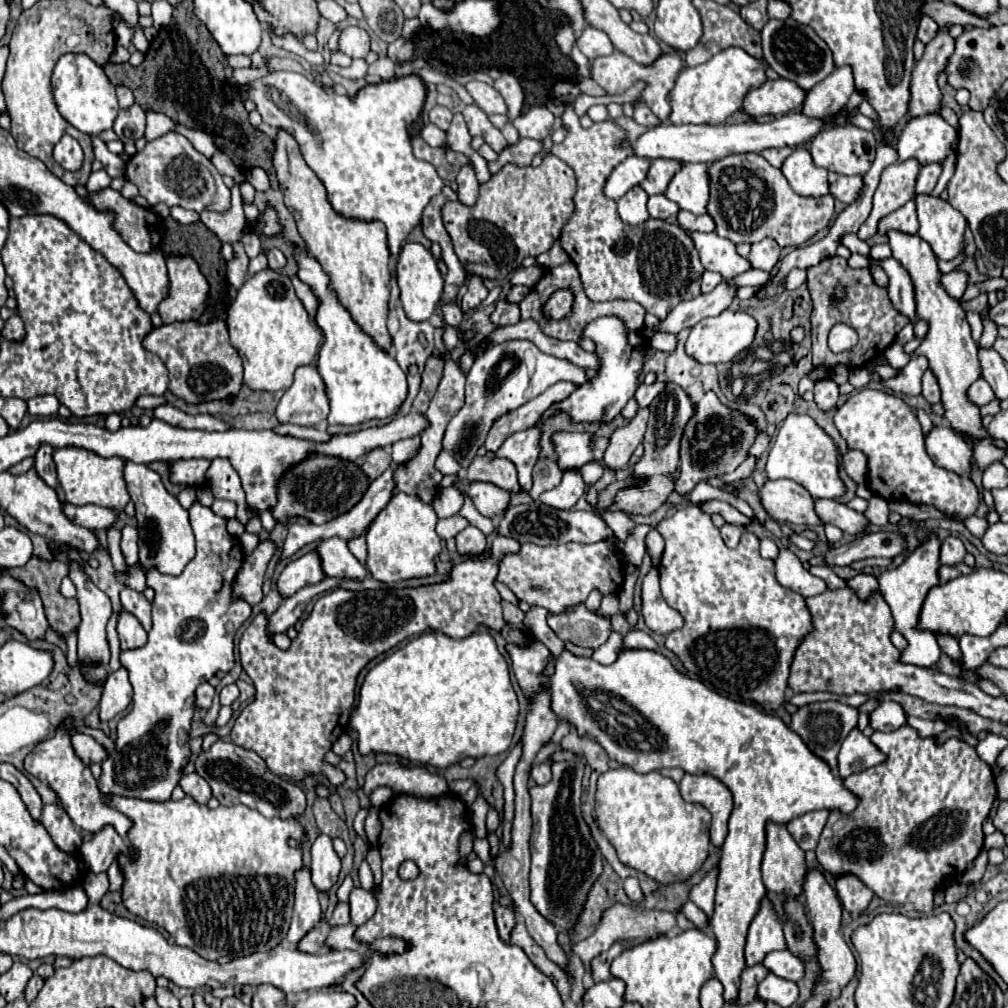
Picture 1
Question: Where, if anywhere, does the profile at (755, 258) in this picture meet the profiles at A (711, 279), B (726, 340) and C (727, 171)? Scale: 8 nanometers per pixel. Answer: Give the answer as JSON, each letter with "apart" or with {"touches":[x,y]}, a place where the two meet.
{"A":"apart","B":"apart","C":{"touches":[771,238]}}

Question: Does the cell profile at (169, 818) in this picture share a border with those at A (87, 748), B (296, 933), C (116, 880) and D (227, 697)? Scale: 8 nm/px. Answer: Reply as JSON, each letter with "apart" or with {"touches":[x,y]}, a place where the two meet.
{"A":"apart","B":{"touches":[293,903]},"C":{"touches":[122,872]},"D":"apart"}

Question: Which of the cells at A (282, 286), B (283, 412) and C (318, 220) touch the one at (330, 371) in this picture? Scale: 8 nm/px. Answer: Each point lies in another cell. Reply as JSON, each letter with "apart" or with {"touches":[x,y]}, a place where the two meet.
{"A":{"touches":[321,342]},"B":{"touches":[324,392]},"C":{"touches":[341,304]}}

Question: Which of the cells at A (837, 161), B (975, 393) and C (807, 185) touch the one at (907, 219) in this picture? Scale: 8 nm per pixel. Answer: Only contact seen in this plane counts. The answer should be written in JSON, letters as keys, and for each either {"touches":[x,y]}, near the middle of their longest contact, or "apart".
{"A":"apart","B":"apart","C":"apart"}

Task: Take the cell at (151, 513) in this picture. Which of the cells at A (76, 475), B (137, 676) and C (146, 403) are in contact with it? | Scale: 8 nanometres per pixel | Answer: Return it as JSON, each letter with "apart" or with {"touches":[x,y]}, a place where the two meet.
{"A":{"touches":[126,482]},"B":{"touches":[189,561]},"C":"apart"}

